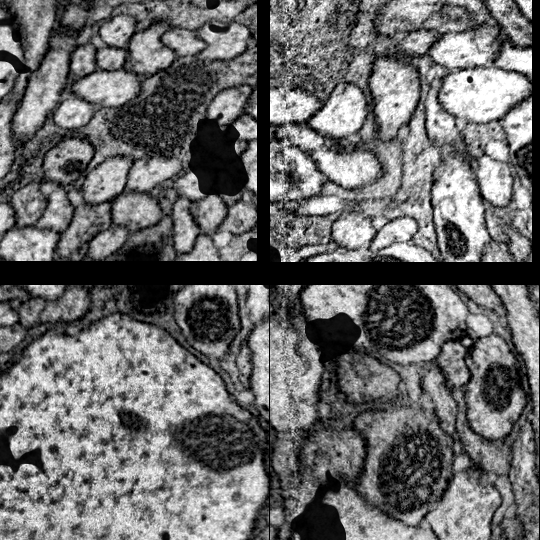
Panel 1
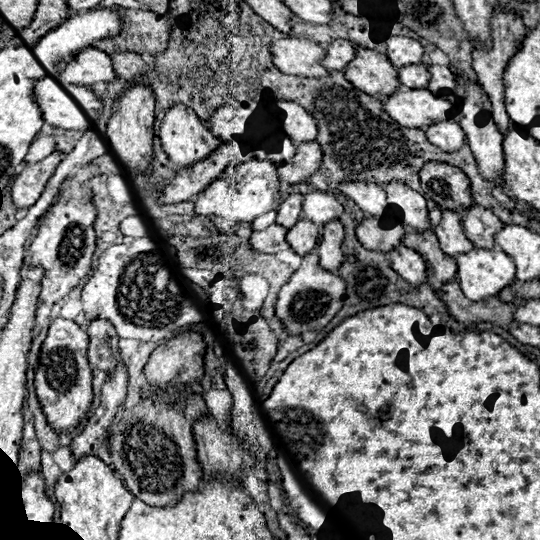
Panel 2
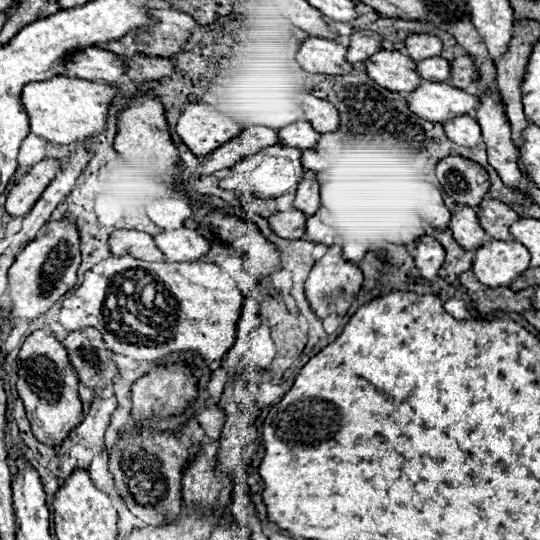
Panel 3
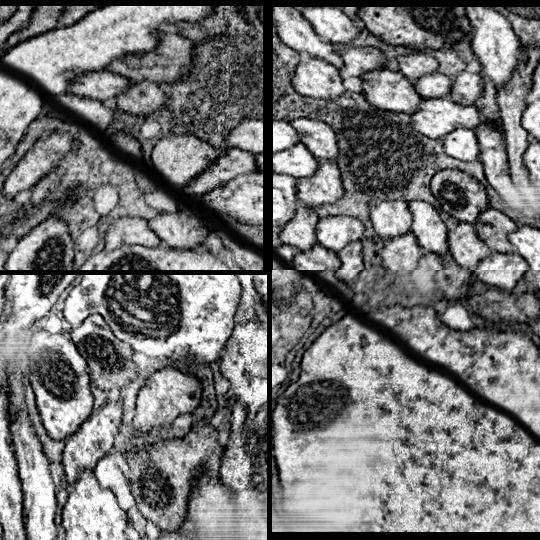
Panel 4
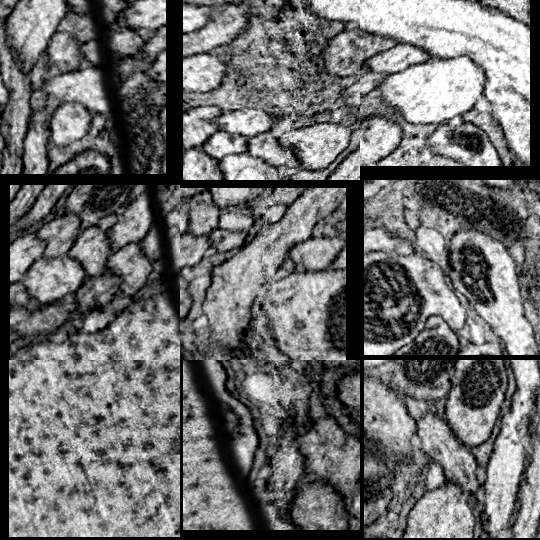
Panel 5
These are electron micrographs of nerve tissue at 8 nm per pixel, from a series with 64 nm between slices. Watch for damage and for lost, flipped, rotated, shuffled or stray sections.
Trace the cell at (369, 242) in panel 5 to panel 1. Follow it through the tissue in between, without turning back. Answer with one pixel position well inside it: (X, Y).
(399, 230)

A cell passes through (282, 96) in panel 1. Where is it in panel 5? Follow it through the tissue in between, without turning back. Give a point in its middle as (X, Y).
(249, 122)

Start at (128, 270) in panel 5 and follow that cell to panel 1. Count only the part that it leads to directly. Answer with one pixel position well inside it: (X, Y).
(101, 247)

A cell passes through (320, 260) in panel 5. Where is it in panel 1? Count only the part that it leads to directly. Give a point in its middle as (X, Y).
(350, 232)

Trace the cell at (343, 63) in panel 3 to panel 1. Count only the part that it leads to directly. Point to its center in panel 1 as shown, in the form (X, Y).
(225, 40)

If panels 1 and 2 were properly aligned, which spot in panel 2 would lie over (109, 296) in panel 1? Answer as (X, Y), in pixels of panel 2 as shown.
(412, 288)

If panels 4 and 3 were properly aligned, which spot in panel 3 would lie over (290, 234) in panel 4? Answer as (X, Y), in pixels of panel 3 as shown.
(301, 202)

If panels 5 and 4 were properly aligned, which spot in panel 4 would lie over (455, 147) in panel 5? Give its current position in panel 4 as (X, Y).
(62, 153)

